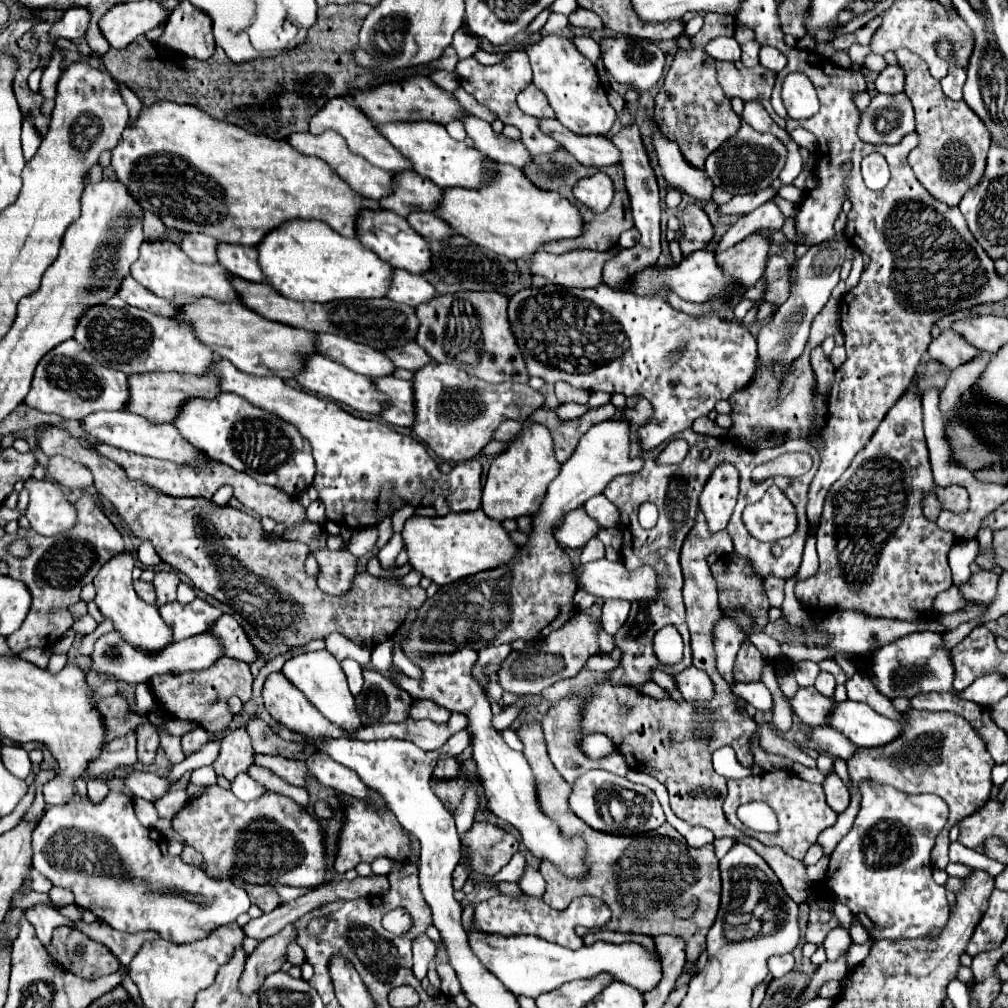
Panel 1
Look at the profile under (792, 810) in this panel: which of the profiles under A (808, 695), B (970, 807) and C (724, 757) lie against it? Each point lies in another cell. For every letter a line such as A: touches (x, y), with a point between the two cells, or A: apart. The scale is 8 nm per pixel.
A: apart
B: touches (827, 828)
C: touches (739, 778)

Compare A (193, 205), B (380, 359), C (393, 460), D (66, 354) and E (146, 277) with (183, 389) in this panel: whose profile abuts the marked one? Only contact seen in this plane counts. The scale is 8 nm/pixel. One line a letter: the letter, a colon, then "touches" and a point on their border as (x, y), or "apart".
A: apart
B: apart
C: touches (219, 378)
D: touches (128, 392)
E: apart

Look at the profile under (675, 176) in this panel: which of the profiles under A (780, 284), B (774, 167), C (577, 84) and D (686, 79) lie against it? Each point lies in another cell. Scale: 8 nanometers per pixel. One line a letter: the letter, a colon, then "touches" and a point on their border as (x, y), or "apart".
A: apart
B: touches (708, 178)
C: apart
D: touches (678, 147)

